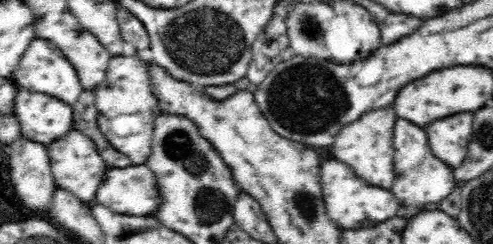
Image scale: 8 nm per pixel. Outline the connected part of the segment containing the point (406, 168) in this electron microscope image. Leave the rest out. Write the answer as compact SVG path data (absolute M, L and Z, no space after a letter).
M397 118L393 137L395 178L389 191L400 206L439 203L454 191L453 171L432 152L424 129L412 122Z

